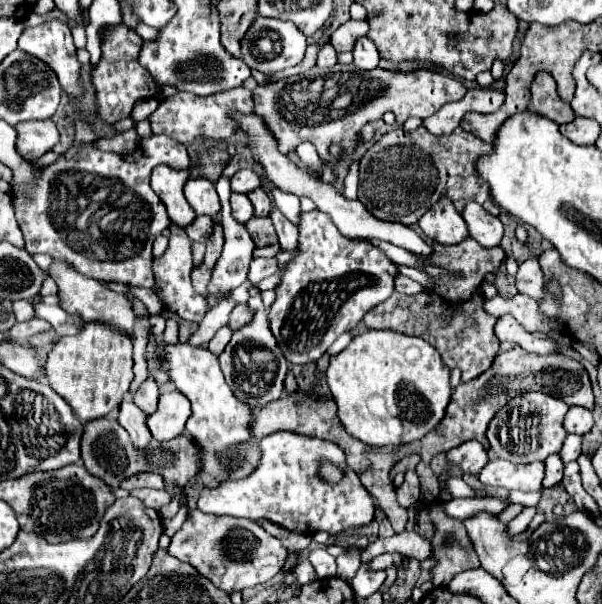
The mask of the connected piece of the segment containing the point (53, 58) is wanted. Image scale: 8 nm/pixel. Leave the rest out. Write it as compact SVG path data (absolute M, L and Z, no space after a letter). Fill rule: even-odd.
M52 19L36 27L26 27L18 41L18 49L42 59L52 67L66 93L80 95L82 93L82 89L78 87L80 63L76 59L76 47L74 49L70 47L72 47L70 27L60 19Z

